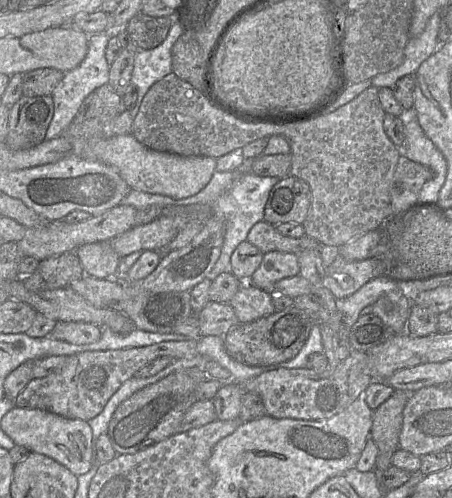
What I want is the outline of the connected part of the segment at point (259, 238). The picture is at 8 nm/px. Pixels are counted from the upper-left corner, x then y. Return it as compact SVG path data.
M265 221L256 223L250 229L246 241L264 254L278 251L293 253L298 256L298 254L308 249L318 249L320 251L321 246L318 241L306 235L301 238L284 236L277 231L275 226Z

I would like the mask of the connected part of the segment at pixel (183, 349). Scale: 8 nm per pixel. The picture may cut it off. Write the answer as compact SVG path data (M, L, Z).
M197 340L163 341L156 344L132 347L117 350L85 351L67 356L65 364L59 371L43 377L33 378L15 399L15 406L20 408L41 409L68 419L88 421L96 417L105 407L111 396L119 387L147 363L159 357L172 357L173 359L194 359L202 357L197 350Z

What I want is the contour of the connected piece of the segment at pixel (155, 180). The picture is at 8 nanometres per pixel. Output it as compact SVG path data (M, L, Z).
M133 134L118 135L96 142L93 159L114 167L132 190L183 199L197 194L211 180L217 159L209 156L180 156L156 151L140 143Z

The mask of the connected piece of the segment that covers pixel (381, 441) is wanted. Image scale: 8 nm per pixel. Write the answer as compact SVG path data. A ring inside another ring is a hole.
M395 390L393 394L379 407L372 411L372 428L370 437L378 447L378 452L394 454L399 449L399 434L403 422L403 410L413 392Z

